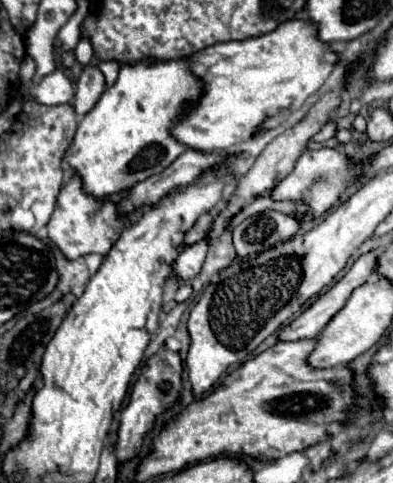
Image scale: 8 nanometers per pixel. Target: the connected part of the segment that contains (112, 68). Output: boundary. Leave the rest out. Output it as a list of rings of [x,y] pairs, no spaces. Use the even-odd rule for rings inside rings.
[[[111,59],[111,61],[101,61],[97,67],[103,71],[105,81],[107,81],[107,85],[111,87],[111,85],[115,83],[115,79],[117,79],[117,69],[121,67],[121,61],[115,61],[115,59]]]

